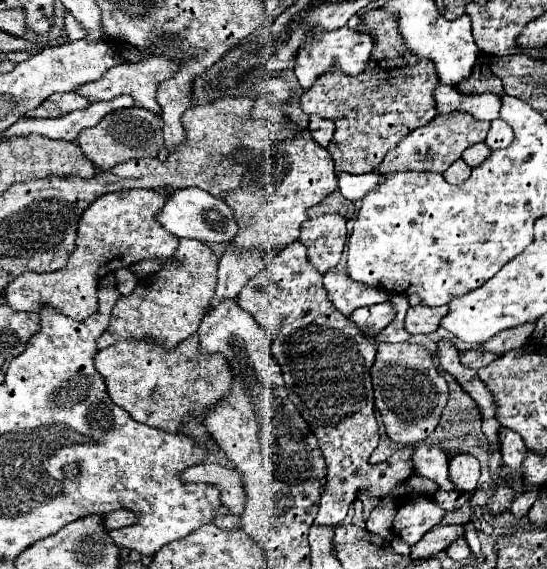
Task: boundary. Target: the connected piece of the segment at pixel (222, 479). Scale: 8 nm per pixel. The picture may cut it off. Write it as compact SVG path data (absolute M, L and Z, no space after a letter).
M203 463L181 473L181 481L187 483L211 483L220 491L223 507L229 509L231 515L241 517L245 509L245 487L241 473L237 469L229 469L219 463Z

